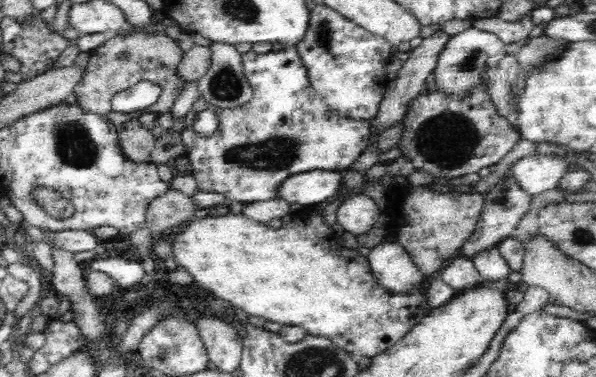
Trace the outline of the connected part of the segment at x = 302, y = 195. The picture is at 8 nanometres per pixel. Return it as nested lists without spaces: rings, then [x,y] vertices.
[[[311,170],[307,173],[295,174],[288,177],[278,188],[277,198],[283,198],[288,204],[318,205],[322,201],[330,200],[342,185],[342,174],[336,170]]]

